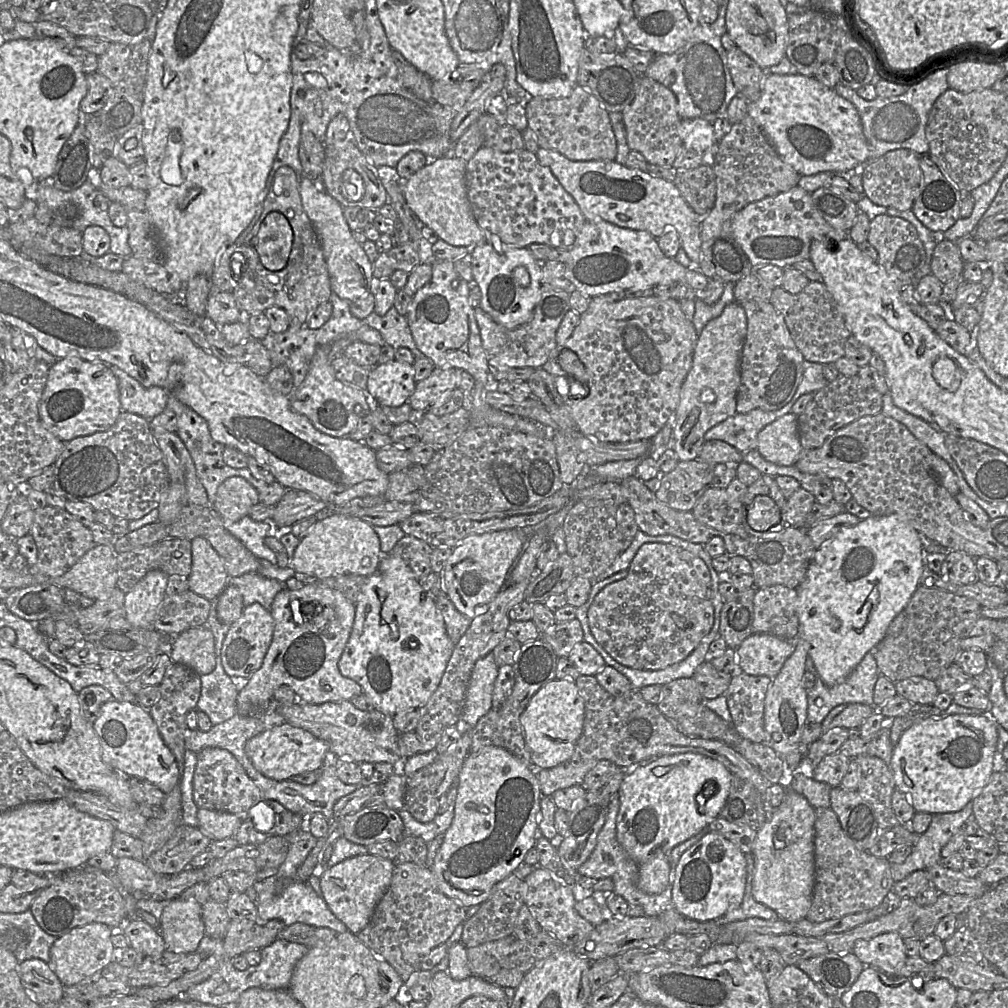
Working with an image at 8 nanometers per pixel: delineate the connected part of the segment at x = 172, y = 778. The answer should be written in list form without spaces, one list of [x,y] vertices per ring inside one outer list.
[[[112,699],[104,703],[93,722],[102,751],[102,760],[130,777],[144,779],[165,794],[180,782],[180,771],[171,750],[165,745],[148,710],[138,704]]]

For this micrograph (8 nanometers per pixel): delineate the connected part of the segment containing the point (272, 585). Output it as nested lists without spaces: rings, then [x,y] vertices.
[[[259,573],[244,574],[238,577],[229,576],[228,585],[239,588],[245,607],[258,602],[269,611],[276,594],[286,588],[285,583],[263,577]]]

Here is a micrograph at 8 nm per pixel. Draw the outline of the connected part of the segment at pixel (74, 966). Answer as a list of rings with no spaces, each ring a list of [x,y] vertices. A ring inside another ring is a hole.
[[[90,923],[75,927],[56,938],[50,950],[49,966],[64,986],[72,986],[82,981],[94,979],[116,959],[116,948],[111,941],[113,931],[105,924]]]

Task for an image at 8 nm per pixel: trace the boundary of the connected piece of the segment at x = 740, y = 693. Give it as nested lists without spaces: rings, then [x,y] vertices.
[[[737,667],[724,693],[734,729],[754,743],[769,745],[764,728],[764,702],[770,683],[768,676],[749,675]]]

